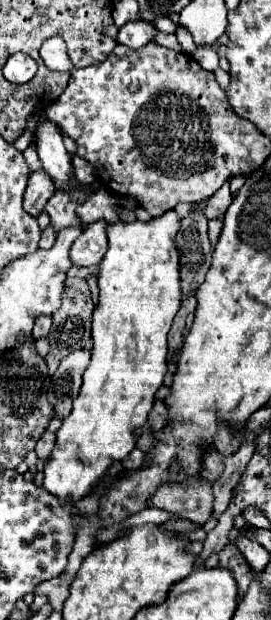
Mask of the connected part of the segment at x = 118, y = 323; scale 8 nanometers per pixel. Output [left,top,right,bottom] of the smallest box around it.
[43,210,181,504]

